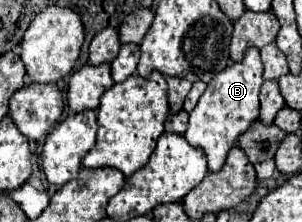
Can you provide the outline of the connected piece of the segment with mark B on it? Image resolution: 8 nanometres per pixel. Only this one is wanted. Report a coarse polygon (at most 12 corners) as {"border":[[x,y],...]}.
{"border":[[257,48],[227,66],[189,114],[185,140],[219,172],[259,118]]}

